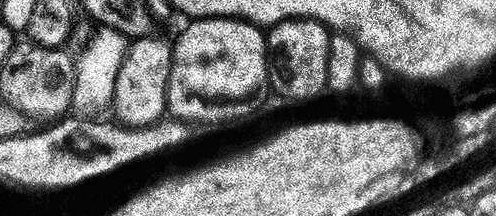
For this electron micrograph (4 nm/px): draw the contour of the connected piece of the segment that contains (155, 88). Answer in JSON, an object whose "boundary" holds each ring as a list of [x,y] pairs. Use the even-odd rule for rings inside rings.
{"boundary":[[[150,36],[130,43],[127,58],[117,76],[113,111],[120,123],[128,128],[153,126],[164,121],[168,113],[167,89],[174,66],[175,51],[172,43],[163,38]]]}

